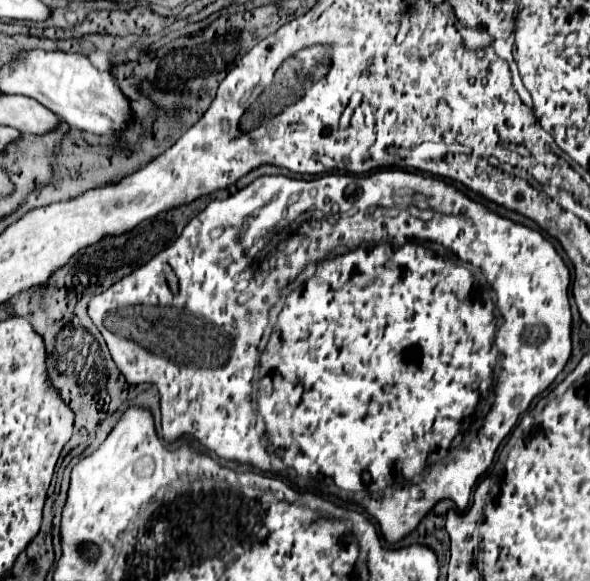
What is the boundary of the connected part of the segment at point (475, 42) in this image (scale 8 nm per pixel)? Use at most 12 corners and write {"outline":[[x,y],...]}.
{"outline":[[481,27],[458,32],[467,50],[484,56],[491,39]]}

